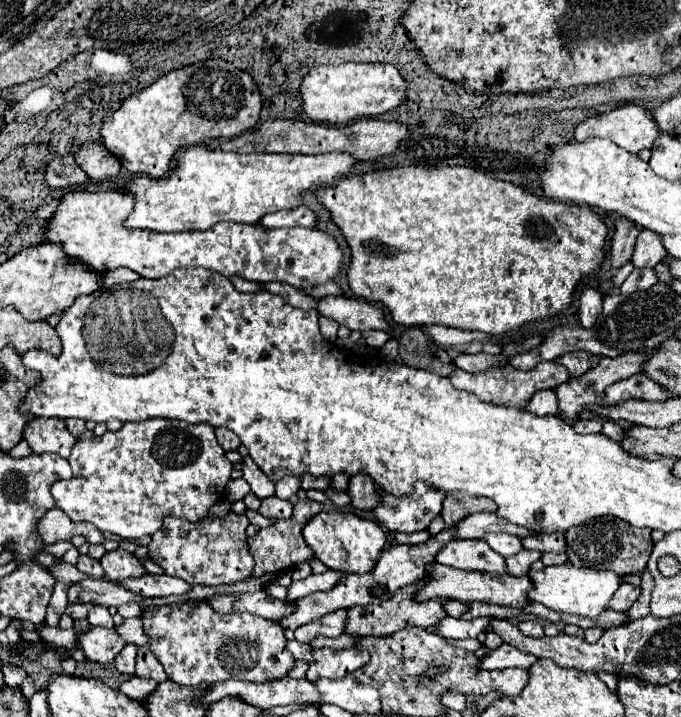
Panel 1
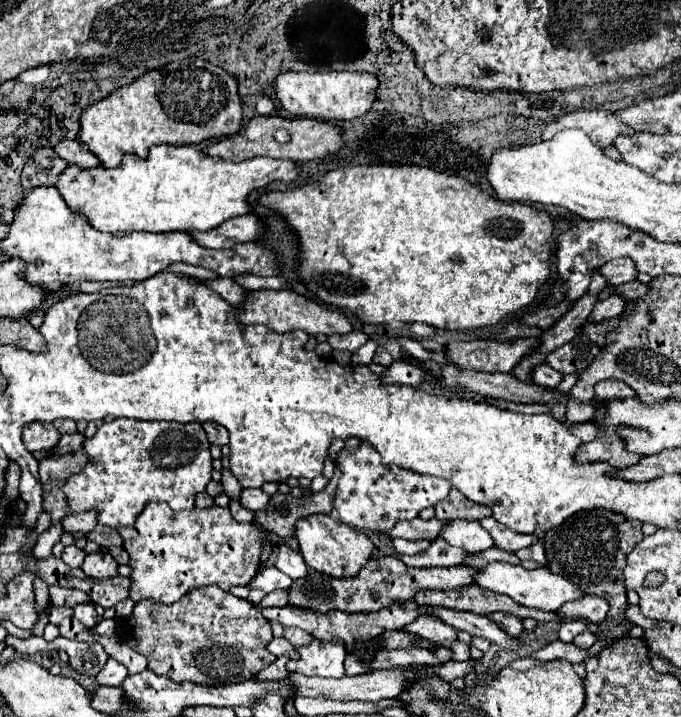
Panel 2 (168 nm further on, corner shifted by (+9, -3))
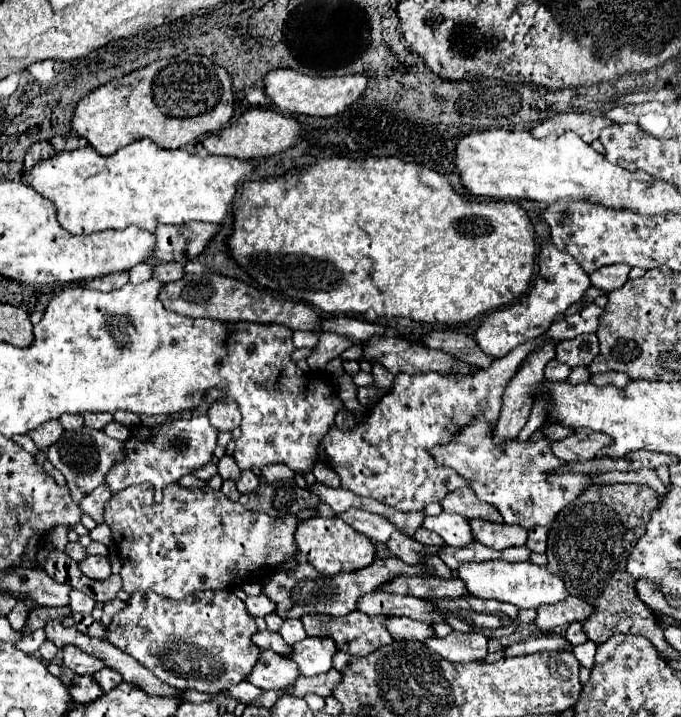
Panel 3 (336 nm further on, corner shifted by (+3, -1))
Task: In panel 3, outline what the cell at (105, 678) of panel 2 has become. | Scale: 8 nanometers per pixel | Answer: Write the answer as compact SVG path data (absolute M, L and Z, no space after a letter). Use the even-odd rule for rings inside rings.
M101 669L97 673L93 673L95 681L103 687L103 691L109 691L109 689L115 689L119 683L121 683L121 673L115 673L115 669Z

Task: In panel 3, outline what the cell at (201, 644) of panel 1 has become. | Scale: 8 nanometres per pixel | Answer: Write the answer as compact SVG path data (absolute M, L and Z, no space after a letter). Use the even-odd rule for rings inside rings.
M197 591L187 595L181 601L165 599L157 593L135 593L129 597L129 605L117 613L107 627L107 639L121 651L135 657L141 665L145 665L155 677L161 677L163 683L175 689L195 689L201 693L217 695L227 687L241 683L257 665L259 649L253 645L251 637L257 633L257 623L249 617L245 603L233 591ZM187 649L187 665L177 665L177 653Z

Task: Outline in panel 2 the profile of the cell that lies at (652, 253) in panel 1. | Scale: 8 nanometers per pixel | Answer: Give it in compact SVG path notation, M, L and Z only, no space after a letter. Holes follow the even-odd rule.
M623 257L623 259L613 259L609 263L605 263L599 273L605 277L605 281L609 285L621 285L621 283L627 283L627 281L633 281L637 277L637 271L635 271L635 263L629 259L629 257Z

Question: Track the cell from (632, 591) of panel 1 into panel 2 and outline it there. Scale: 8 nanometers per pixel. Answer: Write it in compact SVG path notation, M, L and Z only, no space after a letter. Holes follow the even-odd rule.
M581 597L577 601L569 601L563 607L559 607L555 613L559 615L559 619L563 621L577 621L577 619L587 619L591 623L599 623L607 617L609 611L609 603L603 597Z

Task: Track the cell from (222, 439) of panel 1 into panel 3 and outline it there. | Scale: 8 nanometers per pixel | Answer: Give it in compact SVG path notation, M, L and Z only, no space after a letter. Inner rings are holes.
M219 399L213 403L207 411L207 417L217 431L235 431L241 421L241 413L231 399Z

